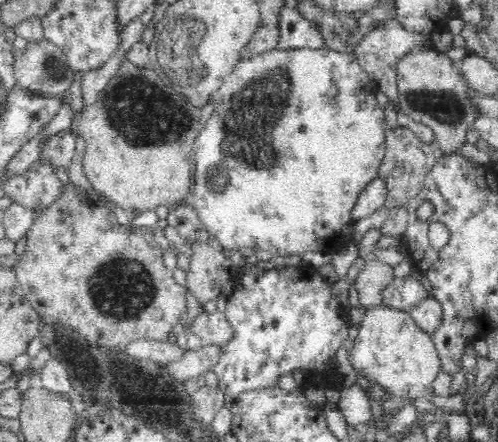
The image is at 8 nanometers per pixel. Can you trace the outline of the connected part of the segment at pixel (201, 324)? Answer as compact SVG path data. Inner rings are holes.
M217 310L211 313L204 311L194 318L191 331L202 339L203 346L216 345L220 347L228 340L232 340L232 336L234 336L234 329L227 316Z

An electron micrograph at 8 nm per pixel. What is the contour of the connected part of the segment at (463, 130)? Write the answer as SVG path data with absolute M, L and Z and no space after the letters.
M427 48L410 51L397 64L397 86L400 89L397 107L400 112L411 116L415 122L425 124L434 131L433 142L436 142L441 154L450 154L460 150L466 142L468 130L474 129L475 120L482 115L478 103L480 96L475 92L473 98L472 96L468 98L469 84L459 66L460 62L451 62L445 53L428 50Z

